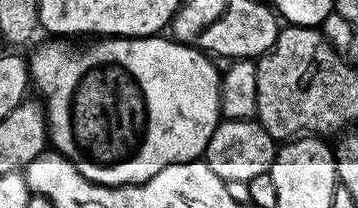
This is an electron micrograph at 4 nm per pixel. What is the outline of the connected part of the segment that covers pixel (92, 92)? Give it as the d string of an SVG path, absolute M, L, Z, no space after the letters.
M100 37L81 51L71 51L67 42L50 41L45 47L37 49L30 55L30 79L38 90L44 94L42 106L48 121L48 138L51 146L60 154L65 155L69 161L86 177L91 183L101 183L107 187L125 187L128 183L145 183L154 173L166 169L171 163L188 163L192 159L200 159L203 156L206 145L214 133L216 124L221 122L220 114L220 77L221 72L211 58L205 52L188 46L187 43L178 43L171 37L151 38L117 38Z

